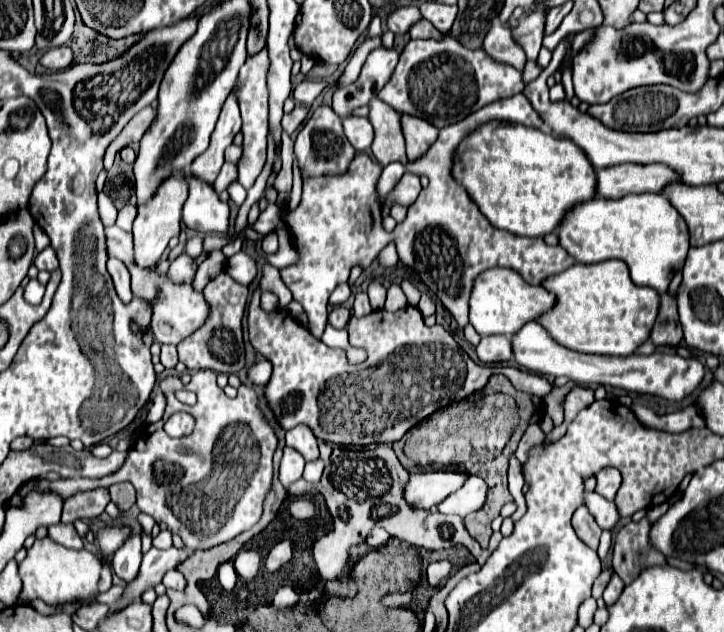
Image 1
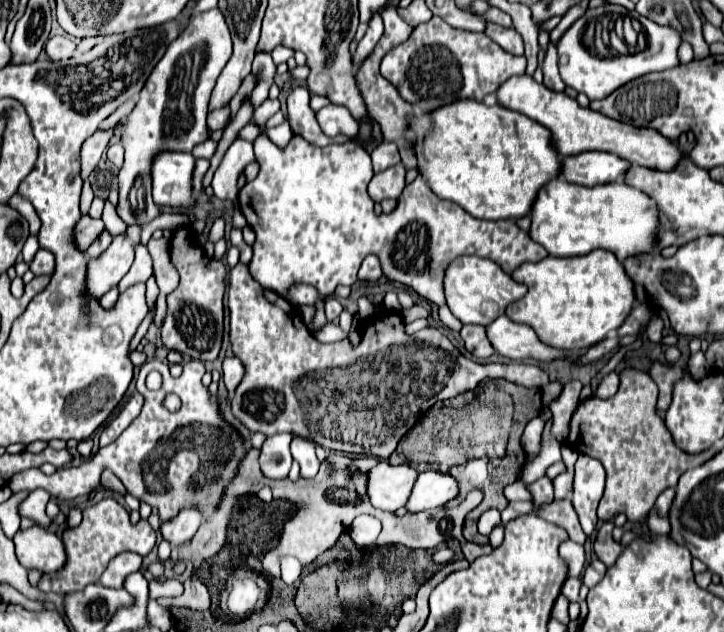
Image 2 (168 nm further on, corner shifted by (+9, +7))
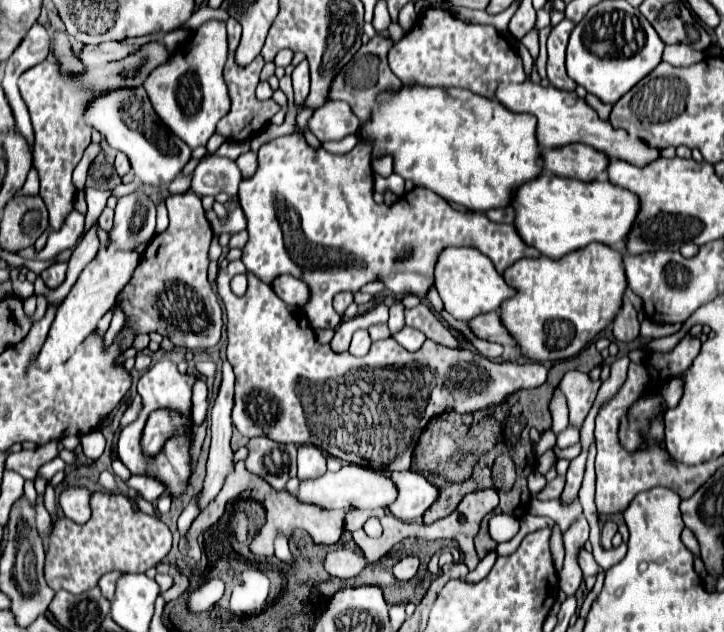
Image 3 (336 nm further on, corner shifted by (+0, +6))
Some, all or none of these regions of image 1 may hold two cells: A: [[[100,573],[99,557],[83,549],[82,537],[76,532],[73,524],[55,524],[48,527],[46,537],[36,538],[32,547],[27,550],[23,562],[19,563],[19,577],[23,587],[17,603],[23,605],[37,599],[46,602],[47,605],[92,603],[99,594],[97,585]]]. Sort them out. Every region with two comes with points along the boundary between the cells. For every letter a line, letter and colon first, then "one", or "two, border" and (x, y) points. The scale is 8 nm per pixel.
A: two, border (47, 535), (65, 547), (82, 549)

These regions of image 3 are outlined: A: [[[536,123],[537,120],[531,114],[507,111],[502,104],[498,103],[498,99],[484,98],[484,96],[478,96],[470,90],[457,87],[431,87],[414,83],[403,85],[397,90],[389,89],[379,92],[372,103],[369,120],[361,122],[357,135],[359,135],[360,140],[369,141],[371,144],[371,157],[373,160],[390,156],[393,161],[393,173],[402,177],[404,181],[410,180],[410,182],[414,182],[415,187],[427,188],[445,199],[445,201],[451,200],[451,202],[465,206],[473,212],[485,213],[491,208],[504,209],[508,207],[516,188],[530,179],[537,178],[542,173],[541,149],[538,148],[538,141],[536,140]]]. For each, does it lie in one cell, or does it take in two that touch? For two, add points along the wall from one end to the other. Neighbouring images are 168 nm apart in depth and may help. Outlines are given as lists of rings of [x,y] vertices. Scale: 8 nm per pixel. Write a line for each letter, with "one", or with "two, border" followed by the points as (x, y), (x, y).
A: one

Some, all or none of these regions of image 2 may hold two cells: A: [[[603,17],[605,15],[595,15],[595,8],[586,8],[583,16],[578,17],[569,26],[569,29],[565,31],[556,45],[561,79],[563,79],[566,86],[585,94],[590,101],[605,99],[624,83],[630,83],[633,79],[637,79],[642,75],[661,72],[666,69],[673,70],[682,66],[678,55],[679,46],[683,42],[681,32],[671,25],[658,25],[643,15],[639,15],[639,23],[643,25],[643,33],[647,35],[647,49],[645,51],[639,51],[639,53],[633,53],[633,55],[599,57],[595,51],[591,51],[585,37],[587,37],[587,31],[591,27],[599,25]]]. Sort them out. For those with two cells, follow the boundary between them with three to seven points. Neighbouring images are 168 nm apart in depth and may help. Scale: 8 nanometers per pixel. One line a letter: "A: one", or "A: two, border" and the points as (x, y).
A: one

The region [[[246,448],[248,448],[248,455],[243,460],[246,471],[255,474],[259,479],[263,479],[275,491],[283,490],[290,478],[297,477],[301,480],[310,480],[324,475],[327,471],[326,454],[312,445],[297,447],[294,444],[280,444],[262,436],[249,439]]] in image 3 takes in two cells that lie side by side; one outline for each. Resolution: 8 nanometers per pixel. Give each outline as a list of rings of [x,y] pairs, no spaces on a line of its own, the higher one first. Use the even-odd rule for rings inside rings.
[[[262,436],[249,439],[246,448],[246,471],[263,479],[275,491],[283,490],[290,478],[297,477],[296,445],[280,444]]]
[[[312,445],[297,447],[297,478],[310,480],[324,475],[326,468],[326,454]]]

